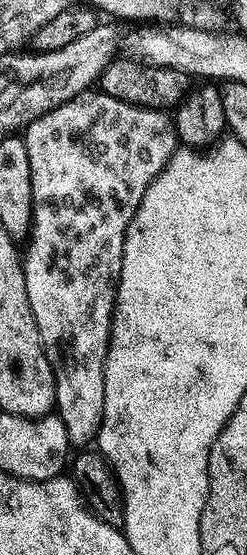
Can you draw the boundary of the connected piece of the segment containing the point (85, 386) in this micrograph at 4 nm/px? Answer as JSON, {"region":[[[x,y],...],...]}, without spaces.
{"region":[[[90,89],[81,95],[71,97],[71,101],[40,115],[34,123],[24,128],[23,138],[27,145],[27,157],[31,161],[31,189],[33,190],[33,230],[31,240],[27,245],[29,249],[26,252],[24,250],[23,253],[27,299],[31,301],[31,311],[35,313],[41,344],[46,347],[45,356],[48,357],[50,365],[53,366],[53,376],[57,386],[55,414],[63,421],[70,444],[74,448],[85,449],[96,440],[103,421],[105,358],[109,348],[109,330],[113,324],[113,305],[117,294],[117,282],[121,276],[125,230],[129,227],[129,223],[135,217],[135,213],[143,201],[143,193],[147,189],[147,185],[151,185],[151,181],[155,181],[155,177],[163,169],[163,165],[177,150],[179,146],[177,128],[173,126],[172,118],[164,110],[138,107],[135,103],[119,101],[100,89]]]}

